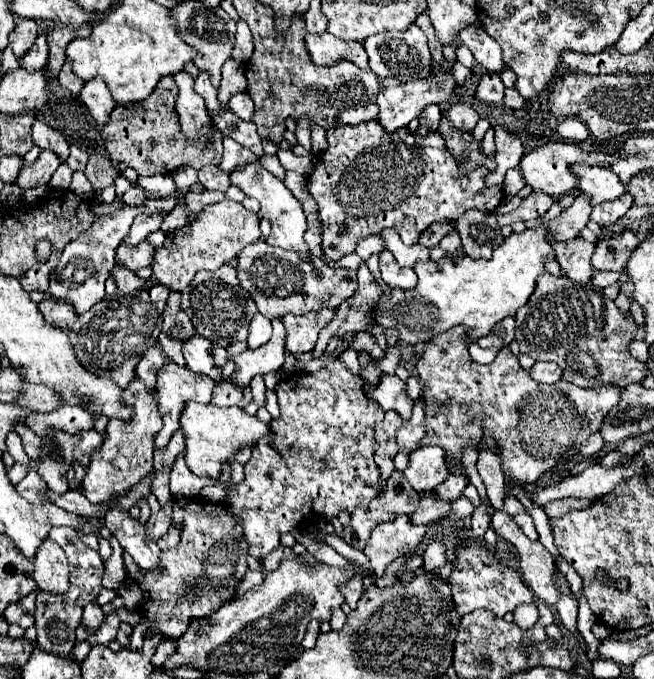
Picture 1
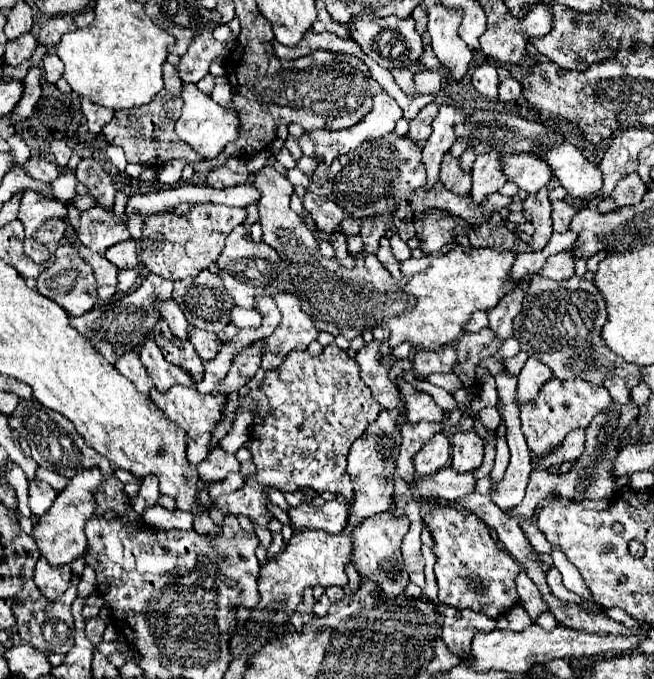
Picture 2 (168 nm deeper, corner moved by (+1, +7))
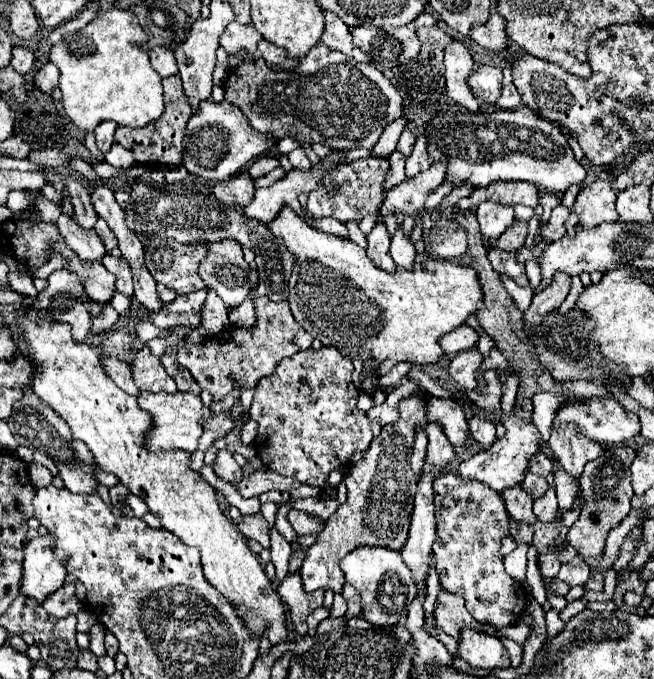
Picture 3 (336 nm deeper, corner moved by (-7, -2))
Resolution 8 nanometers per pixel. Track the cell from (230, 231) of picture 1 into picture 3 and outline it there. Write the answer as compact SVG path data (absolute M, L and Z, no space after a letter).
M154 236L148 244L146 244L146 268L152 274L152 278L172 290L176 290L176 294L190 294L196 290L206 288L206 282L200 278L198 268L202 264L202 260L206 260L208 256L208 242L198 240L198 242L176 242L174 238L160 238Z

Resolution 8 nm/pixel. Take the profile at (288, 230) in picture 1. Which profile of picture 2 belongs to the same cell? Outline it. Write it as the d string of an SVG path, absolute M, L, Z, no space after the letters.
M260 169L254 185L262 193L258 211L264 243L286 263L294 285L292 293L300 299L302 311L314 319L320 333L326 331L334 337L342 335L354 339L368 329L384 327L390 331L392 347L408 341L414 349L436 351L454 343L464 333L464 323L474 311L496 307L496 303L516 287L516 281L508 279L508 271L516 259L512 251L496 253L472 247L470 253L464 253L462 247L454 247L442 257L412 257L400 263L400 279L388 275L376 255L360 251L352 255L354 269L346 269L336 257L328 259L320 253L314 233L290 209L292 183L284 175L274 169Z

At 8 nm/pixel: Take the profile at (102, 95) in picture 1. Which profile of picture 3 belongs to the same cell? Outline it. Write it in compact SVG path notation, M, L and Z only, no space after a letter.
M108 120L108 122L100 122L96 128L94 128L94 134L96 134L96 146L100 148L100 152L108 152L114 144L114 132L116 132L118 124Z

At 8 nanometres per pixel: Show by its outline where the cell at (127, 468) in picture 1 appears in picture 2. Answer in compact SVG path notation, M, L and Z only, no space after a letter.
M88 469L78 473L72 481L68 481L68 487L58 495L54 505L38 519L38 523L32 529L32 537L36 537L36 543L40 547L42 557L52 563L52 567L66 565L72 559L78 559L86 551L86 535L84 525L92 517L96 509L94 493L102 485L102 475L98 469Z

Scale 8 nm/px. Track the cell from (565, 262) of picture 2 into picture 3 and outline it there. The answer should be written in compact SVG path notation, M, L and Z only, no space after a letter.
M556 272L552 276L550 286L546 286L542 292L534 294L532 304L524 312L524 322L532 324L532 326L540 324L544 314L556 310L564 302L564 298L568 296L568 292L570 292L570 276L564 272Z

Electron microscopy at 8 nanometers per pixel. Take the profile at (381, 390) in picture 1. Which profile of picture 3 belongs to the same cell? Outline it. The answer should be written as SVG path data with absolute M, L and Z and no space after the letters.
M428 398L426 400L426 416L428 422L436 422L442 426L446 438L454 446L464 446L468 438L468 422L464 408L456 400Z

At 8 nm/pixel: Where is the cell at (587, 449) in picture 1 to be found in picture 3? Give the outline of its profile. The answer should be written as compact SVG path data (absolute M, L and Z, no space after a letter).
M538 452L530 458L529 472L548 478L553 472L553 461L543 453Z

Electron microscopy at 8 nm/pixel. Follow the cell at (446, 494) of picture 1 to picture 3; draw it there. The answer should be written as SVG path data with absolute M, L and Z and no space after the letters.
M474 416L468 422L470 426L470 438L474 440L474 446L478 448L490 448L496 440L494 436L494 424L486 416Z

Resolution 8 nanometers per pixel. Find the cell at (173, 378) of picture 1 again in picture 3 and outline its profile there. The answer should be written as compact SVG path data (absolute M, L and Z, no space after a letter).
M142 346L136 360L132 362L132 372L136 374L136 384L140 384L142 390L148 392L178 392L176 382L166 374L166 370L160 364L160 358L152 354L148 346Z

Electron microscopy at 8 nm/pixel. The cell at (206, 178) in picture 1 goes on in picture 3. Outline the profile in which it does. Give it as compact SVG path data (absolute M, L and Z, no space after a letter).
M240 172L238 176L216 184L214 194L226 206L248 204L248 200L252 200L252 196L254 196L254 182L248 172Z

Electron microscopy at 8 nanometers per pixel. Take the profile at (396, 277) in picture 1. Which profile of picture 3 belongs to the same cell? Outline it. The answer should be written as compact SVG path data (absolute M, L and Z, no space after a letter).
M376 224L366 238L368 238L368 250L366 252L368 252L370 260L386 272L396 272L398 264L390 256L390 236L386 232L386 226Z

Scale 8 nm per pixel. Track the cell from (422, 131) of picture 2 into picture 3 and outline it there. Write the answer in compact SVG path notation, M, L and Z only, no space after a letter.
M422 132L422 134L418 136L414 148L412 148L412 154L410 154L408 160L406 160L406 176L412 178L412 176L416 176L418 172L428 170L430 164L432 164L432 158L430 158L430 154L428 154L428 138L426 138L426 134Z

